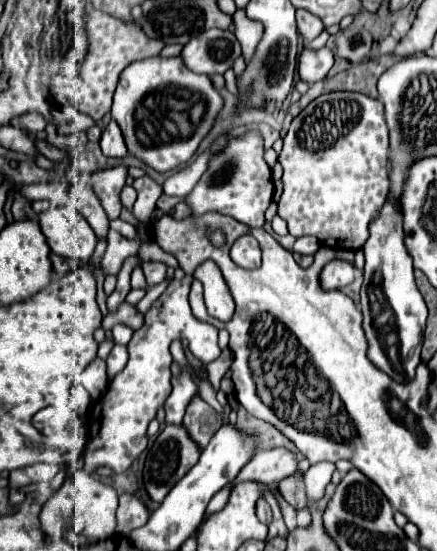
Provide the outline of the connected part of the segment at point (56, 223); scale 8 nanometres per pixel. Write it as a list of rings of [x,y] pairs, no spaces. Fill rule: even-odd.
[[[55,206],[37,216],[49,248],[65,258],[89,262],[97,236],[87,220],[73,208]]]

